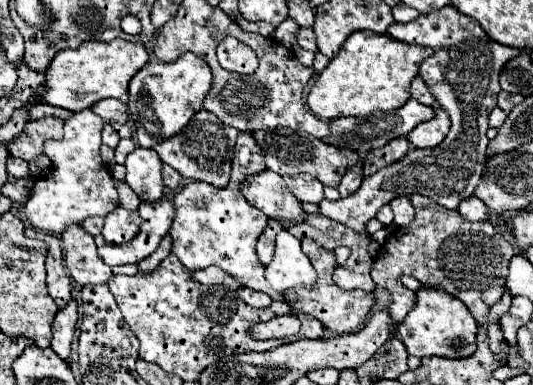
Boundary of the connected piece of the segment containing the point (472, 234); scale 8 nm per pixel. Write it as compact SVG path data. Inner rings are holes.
M412 194L414 220L408 226L388 234L374 264L372 278L392 294L390 336L396 336L396 324L414 308L414 292L400 284L400 276L414 276L422 286L444 288L460 298L478 324L488 324L488 310L504 294L504 282L510 258L516 254L512 244L490 222L468 222L456 210L448 210L434 200Z

